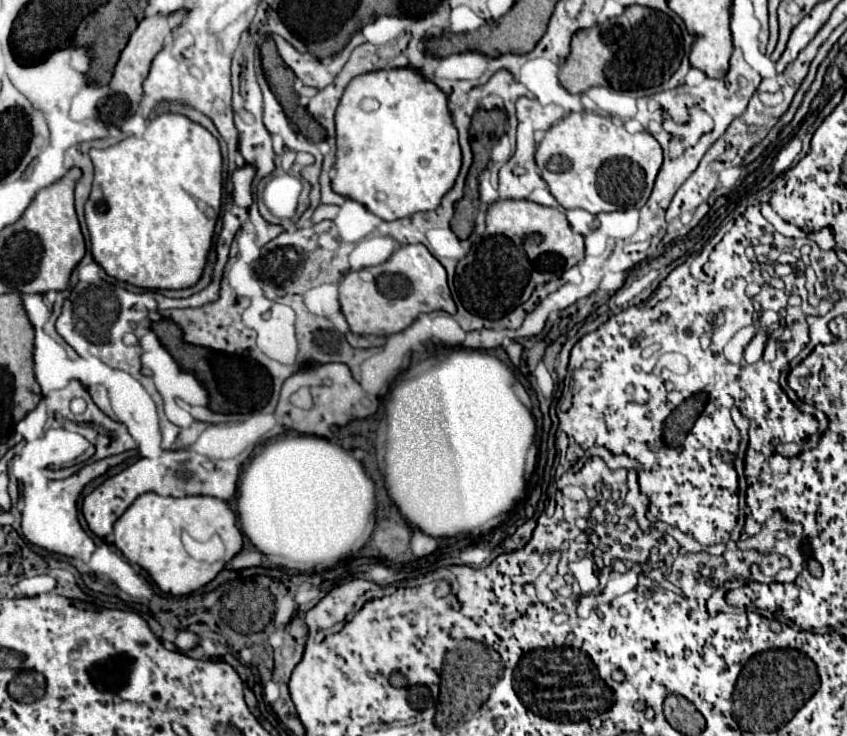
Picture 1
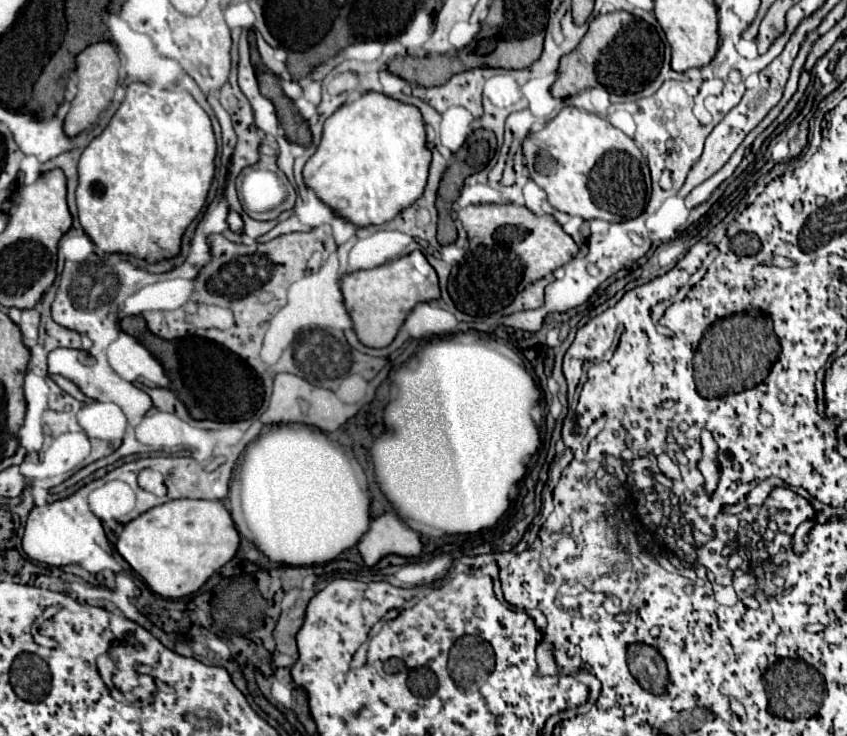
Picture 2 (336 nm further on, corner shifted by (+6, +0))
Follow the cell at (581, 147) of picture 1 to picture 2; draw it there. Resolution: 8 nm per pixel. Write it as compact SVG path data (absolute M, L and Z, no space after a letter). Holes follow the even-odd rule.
M565 107L541 131L527 135L523 155L531 179L547 193L557 211L583 219L627 221L641 215L647 205L651 177L641 149L599 115Z

